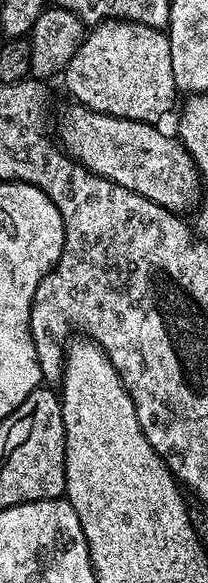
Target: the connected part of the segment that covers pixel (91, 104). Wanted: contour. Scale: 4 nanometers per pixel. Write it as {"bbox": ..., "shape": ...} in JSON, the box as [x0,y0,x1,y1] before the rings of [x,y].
{"bbox":[65,19,177,123],"shape":[[[108,19],[99,22],[84,36],[81,47],[77,47],[77,55],[73,55],[73,59],[69,59],[67,68],[65,70],[65,78],[67,77],[67,89],[72,93],[74,100],[78,104],[86,105],[87,108],[92,109],[94,113],[108,113],[114,117],[124,117],[130,121],[145,121],[148,123],[159,123],[159,120],[170,111],[174,110],[175,97],[177,98],[177,90],[175,88],[175,80],[173,79],[173,55],[169,51],[169,39],[163,29],[154,29],[148,25],[142,25],[136,21],[129,21],[126,19]]]}

